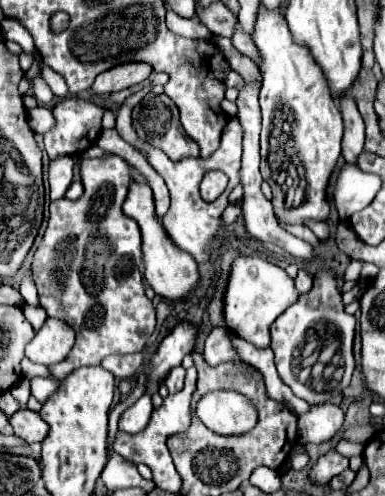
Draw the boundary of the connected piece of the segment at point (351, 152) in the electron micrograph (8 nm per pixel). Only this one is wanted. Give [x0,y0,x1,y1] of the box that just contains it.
[339,94,365,162]

